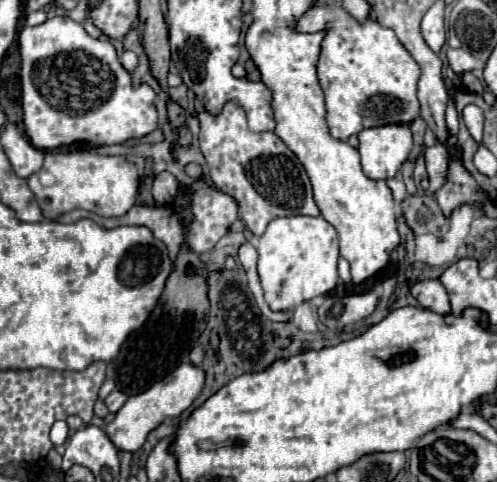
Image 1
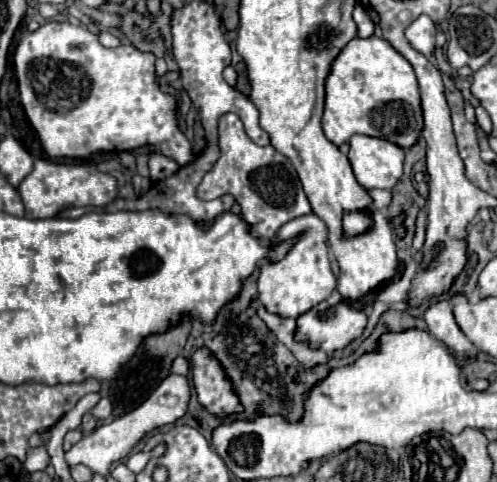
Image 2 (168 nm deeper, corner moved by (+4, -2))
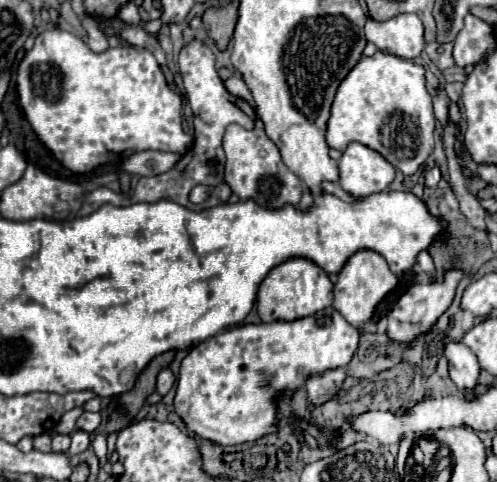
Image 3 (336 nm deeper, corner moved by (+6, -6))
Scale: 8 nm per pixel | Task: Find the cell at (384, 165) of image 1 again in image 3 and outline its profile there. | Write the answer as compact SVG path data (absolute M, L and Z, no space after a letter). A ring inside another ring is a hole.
M348 144L338 168L340 186L352 196L360 198L388 190L396 176L392 164L388 164L380 152L372 152L372 148L364 144Z

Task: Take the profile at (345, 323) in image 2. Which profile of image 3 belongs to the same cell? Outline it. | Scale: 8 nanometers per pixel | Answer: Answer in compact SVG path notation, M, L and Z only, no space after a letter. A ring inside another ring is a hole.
M326 308L322 312L316 312L314 316L300 318L294 322L246 324L230 332L220 332L196 344L182 360L174 408L178 416L186 422L188 430L222 446L258 440L260 436L276 432L274 426L276 406L272 398L278 392L292 392L300 388L306 376L312 372L346 366L358 346L358 340L360 340L360 330L352 328L352 324L348 324L344 316L340 316L340 312L336 312L334 308Z

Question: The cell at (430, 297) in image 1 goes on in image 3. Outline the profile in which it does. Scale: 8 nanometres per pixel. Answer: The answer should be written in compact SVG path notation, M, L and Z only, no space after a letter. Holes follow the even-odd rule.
M444 336L444 356L448 360L452 382L460 390L472 390L480 374L476 354L462 340L452 340L450 336Z

